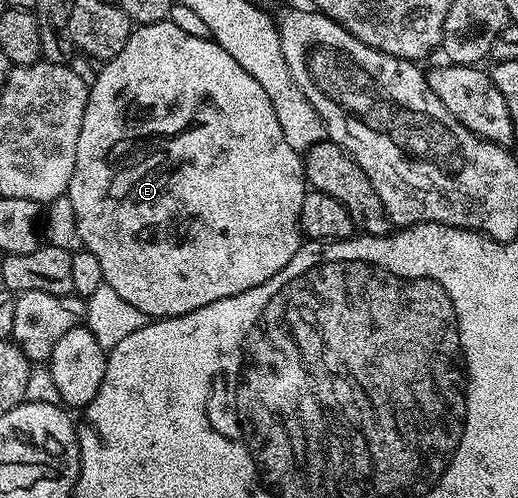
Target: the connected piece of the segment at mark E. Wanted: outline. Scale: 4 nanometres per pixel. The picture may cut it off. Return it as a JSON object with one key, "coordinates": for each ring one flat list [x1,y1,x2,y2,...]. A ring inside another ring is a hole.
{"coordinates":[[170,18,155,24,143,24,131,31,128,42,124,42,124,50,120,50,120,54,116,54,116,58,105,61,97,69,94,81,89,85,89,90,90,97,84,110,80,142,76,142,76,166,72,170,72,182,68,195,72,202,72,210,76,214,76,226,82,239,82,248,96,254,96,258,100,258,100,270,104,270,104,283,112,286,120,298,124,298,125,302,136,306,148,318,183,316,192,310,200,310,200,306,208,306,208,302,220,302,220,298,232,298,236,294,244,294,244,290,252,290,252,286,260,286,260,282,268,282,268,278,272,278,272,274,284,270,284,266,288,266,288,262,292,262,296,250,304,243,298,219,300,218,300,206,304,206,304,198,308,191,306,166,303,157,296,150,292,150,292,146,288,146,287,140,284,139,284,130,280,130,280,121,276,119,276,110,272,110,272,102,268,102,268,94,264,94,264,86,260,86,260,82,256,82,256,78,252,78,252,74,248,74,248,70,244,70,244,66,240,66,240,62,236,62,236,58,232,58,232,54,228,54,228,50,224,50,224,46,220,46,211,37,197,37,188,34,185,30,180,30,180,27,176,26]]}

